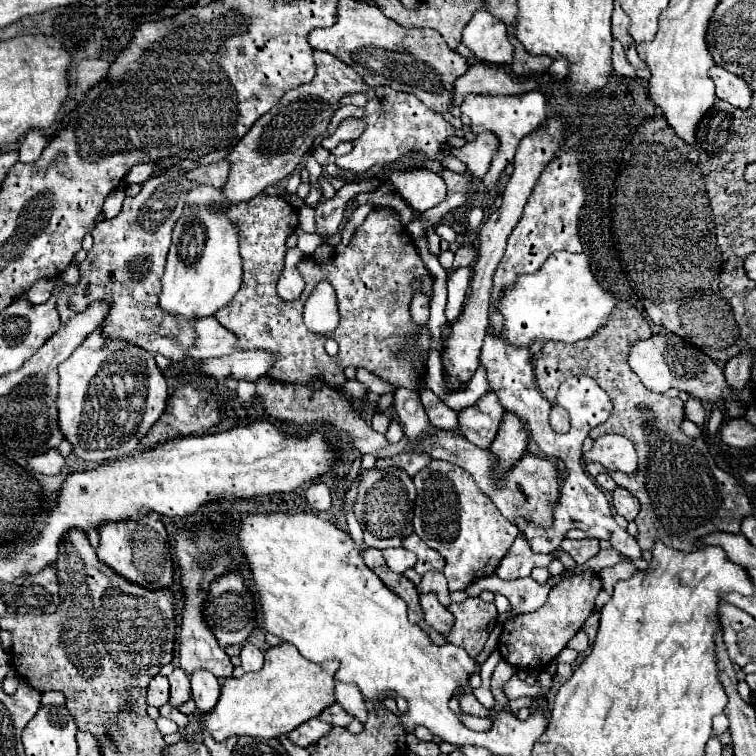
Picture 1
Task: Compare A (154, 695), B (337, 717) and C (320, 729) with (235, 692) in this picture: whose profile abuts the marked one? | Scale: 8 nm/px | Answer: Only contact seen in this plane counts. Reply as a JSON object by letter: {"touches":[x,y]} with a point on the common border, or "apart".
{"A":"apart","B":{"touches":[326,707]},"C":{"touches":[300,724]}}

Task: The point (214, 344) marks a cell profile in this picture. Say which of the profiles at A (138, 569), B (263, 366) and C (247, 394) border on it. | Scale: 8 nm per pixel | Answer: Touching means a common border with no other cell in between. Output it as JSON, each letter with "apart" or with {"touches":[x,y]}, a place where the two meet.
{"A":"apart","B":{"touches":[221,356]},"C":"apart"}

